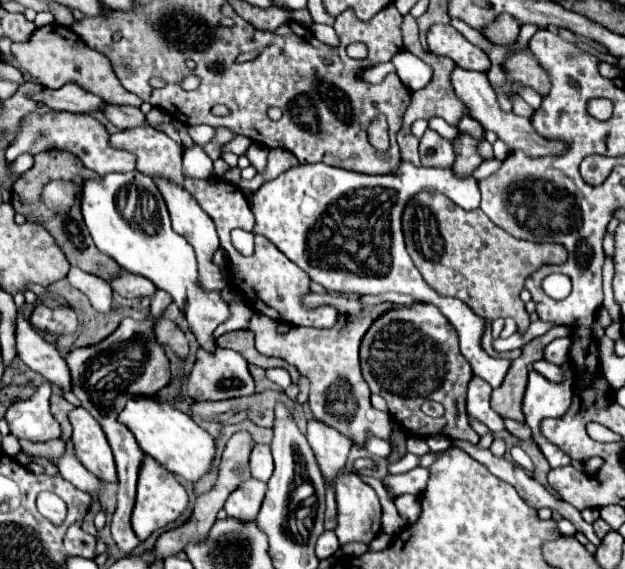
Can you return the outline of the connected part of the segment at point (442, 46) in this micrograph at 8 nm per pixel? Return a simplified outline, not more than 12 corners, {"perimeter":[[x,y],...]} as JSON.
{"perimeter":[[449,24],[427,32],[433,54],[465,70],[489,72],[489,56]]}

